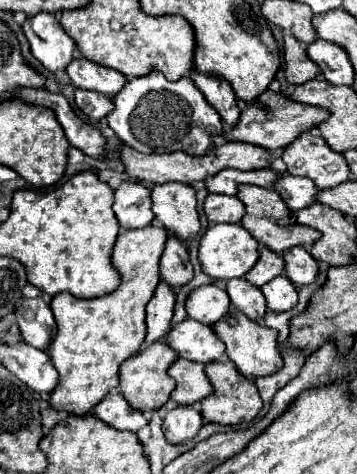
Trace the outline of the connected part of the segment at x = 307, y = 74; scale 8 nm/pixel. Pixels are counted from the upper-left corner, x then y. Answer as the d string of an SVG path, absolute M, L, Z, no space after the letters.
M284 31L284 61L286 61L286 81L288 85L300 85L308 79L316 77L320 69L308 59L306 49L300 45L298 39L294 39L292 33Z

